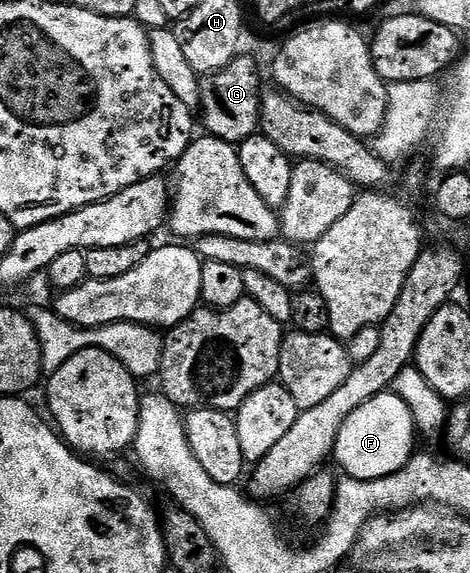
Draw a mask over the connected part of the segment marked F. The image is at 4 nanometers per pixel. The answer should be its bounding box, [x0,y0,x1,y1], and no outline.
[332,391,415,480]

